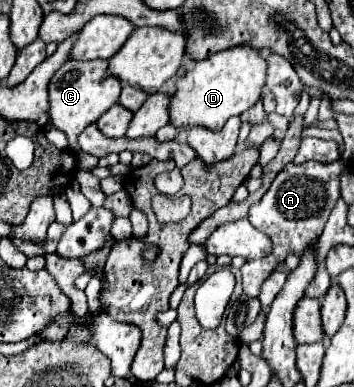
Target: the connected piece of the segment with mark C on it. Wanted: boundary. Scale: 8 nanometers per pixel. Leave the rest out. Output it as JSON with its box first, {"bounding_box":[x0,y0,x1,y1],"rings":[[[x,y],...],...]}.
{"bounding_box":[48,59,122,153],"rings":[[[70,59],[52,75],[52,79],[48,83],[48,103],[50,103],[48,117],[50,117],[50,123],[56,129],[66,133],[66,139],[68,139],[70,149],[74,153],[80,151],[80,147],[78,147],[80,131],[86,125],[94,123],[120,97],[120,91],[122,91],[120,81],[116,81],[114,77],[100,81],[106,67],[108,67],[108,61],[104,61],[104,59],[96,59],[96,61],[72,61]]]}

